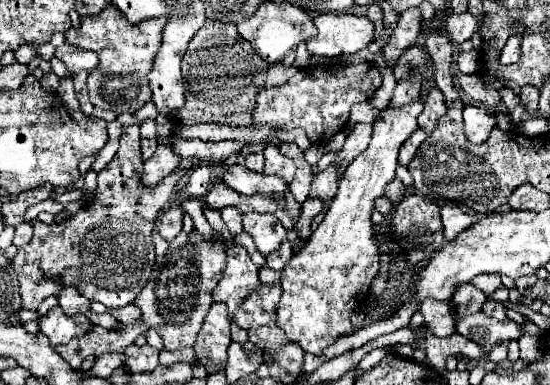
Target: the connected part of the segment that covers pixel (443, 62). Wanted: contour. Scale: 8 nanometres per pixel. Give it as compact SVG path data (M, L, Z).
M432 33L426 39L426 47L435 66L436 85L444 95L444 103L452 105L460 99L460 91L454 87L454 77L450 73L450 65L454 61L454 49L450 47L450 39L446 39L446 35Z

